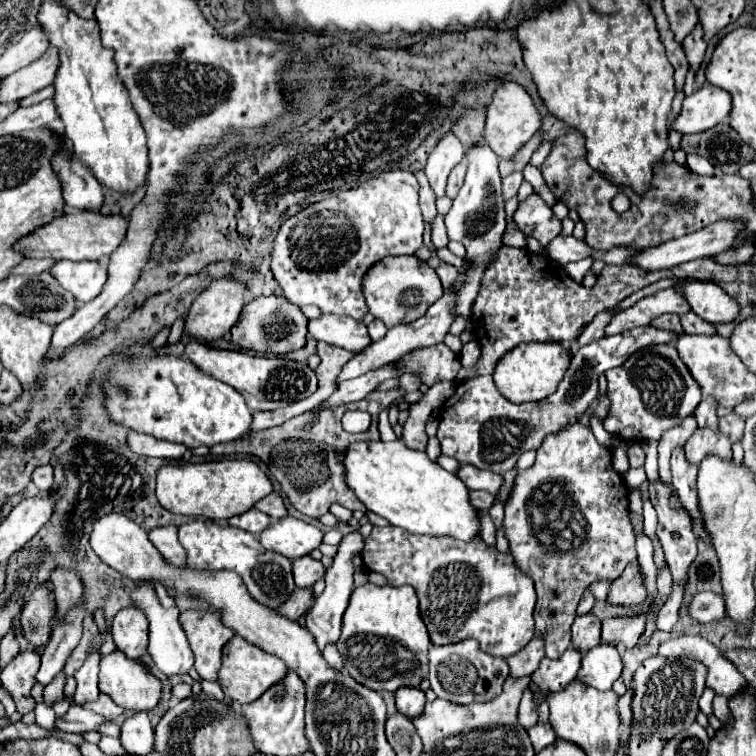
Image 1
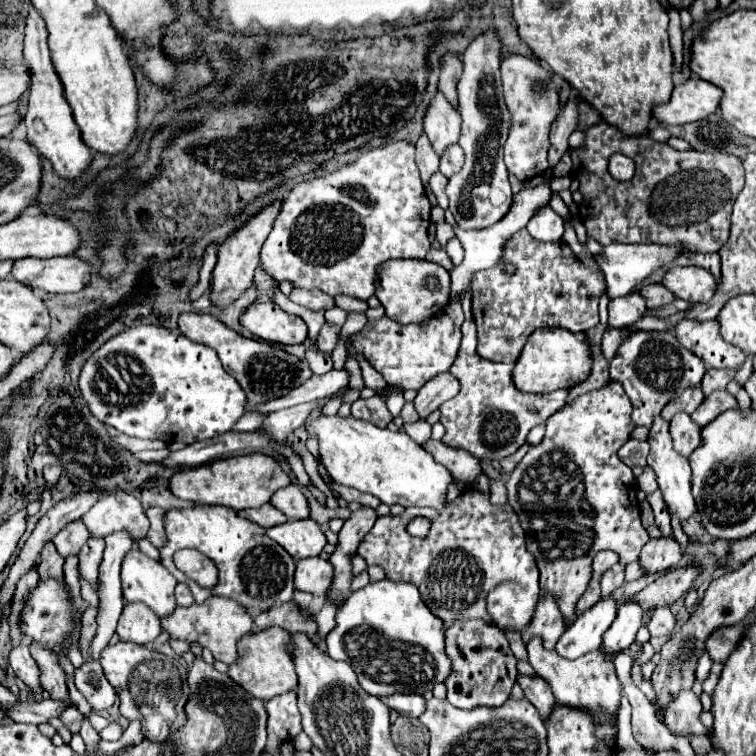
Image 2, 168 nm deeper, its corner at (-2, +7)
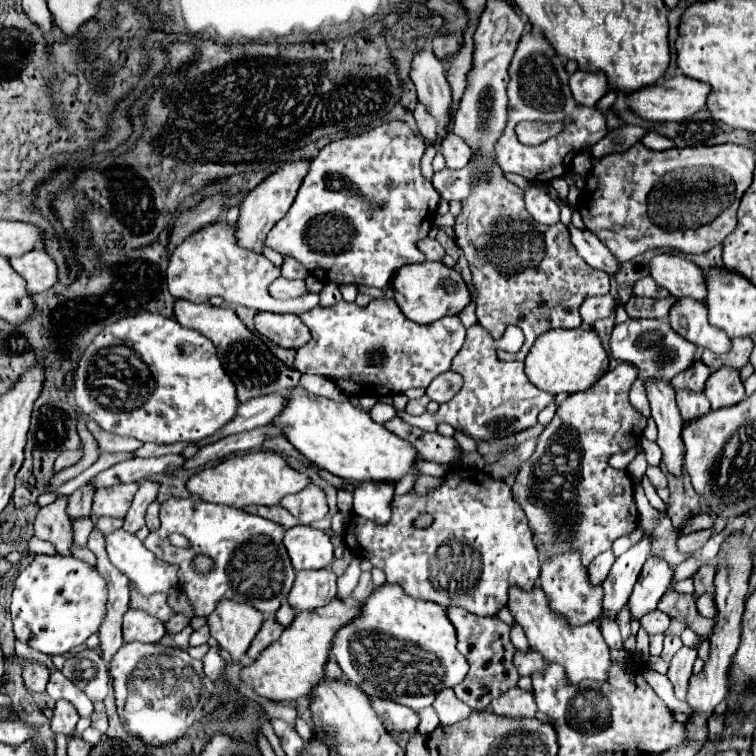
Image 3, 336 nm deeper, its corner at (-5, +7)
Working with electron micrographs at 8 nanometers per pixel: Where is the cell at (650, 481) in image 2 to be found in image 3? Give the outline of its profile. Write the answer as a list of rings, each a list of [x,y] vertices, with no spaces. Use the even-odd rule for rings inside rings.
[[[641,440],[641,446],[645,450],[645,456],[647,456],[647,464],[649,466],[659,466],[661,462],[661,450],[655,442],[649,442],[649,440]]]

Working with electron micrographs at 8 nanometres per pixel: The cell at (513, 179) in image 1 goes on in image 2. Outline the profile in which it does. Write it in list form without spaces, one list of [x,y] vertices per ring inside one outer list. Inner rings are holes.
[[[510,54],[508,58],[502,60],[500,72],[502,72],[506,106],[512,112],[512,128],[504,144],[504,164],[510,174],[514,174],[518,180],[524,182],[534,176],[540,176],[550,168],[548,132],[550,124],[554,122],[554,116],[558,116],[560,112],[560,96],[550,72],[540,62],[528,56]]]

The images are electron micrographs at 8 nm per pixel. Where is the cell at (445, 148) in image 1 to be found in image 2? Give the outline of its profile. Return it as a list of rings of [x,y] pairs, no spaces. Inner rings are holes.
[[[436,92],[428,110],[424,114],[424,132],[428,134],[434,150],[442,156],[448,144],[458,142],[458,128],[460,128],[458,110],[444,98],[442,92]]]

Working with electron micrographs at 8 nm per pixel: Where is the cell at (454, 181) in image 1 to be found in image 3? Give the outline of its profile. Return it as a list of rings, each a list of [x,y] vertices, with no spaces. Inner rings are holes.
[[[449,132],[443,138],[441,152],[445,156],[447,168],[451,168],[451,170],[459,170],[459,168],[463,168],[471,160],[471,148],[465,144],[463,138],[455,136],[453,132]]]

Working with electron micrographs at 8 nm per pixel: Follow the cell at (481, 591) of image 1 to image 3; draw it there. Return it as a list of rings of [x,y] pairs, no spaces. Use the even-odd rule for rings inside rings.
[[[467,468],[451,470],[444,477],[439,490],[431,492],[425,498],[417,498],[413,492],[395,496],[391,504],[391,520],[387,524],[375,524],[365,518],[351,516],[345,528],[345,544],[355,556],[369,558],[375,568],[383,570],[387,582],[401,584],[409,596],[435,602],[445,610],[451,606],[459,606],[475,616],[497,616],[499,610],[507,606],[509,588],[517,586],[521,590],[533,590],[541,570],[539,554],[535,550],[525,512],[511,498],[509,486],[505,482],[493,480],[481,470]],[[419,512],[429,512],[435,518],[431,528],[413,528],[413,518]]]

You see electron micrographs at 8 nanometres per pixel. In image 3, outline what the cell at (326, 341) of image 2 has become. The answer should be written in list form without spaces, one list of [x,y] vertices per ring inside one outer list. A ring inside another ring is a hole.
[[[373,300],[365,308],[359,308],[355,302],[339,302],[333,308],[321,308],[315,306],[309,312],[303,312],[299,316],[311,330],[311,340],[301,346],[295,354],[293,368],[299,372],[309,374],[321,374],[329,380],[333,380],[347,396],[395,396],[403,394],[409,388],[427,388],[429,382],[447,372],[451,368],[453,356],[459,352],[459,348],[465,342],[465,326],[461,324],[459,316],[445,316],[441,320],[435,320],[433,324],[421,326],[411,320],[407,320],[401,310],[397,308],[395,300]]]

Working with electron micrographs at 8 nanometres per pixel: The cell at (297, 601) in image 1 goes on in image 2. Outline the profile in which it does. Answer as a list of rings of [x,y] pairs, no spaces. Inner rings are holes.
[[[292,602],[286,604],[278,604],[266,612],[260,612],[254,620],[254,632],[258,630],[266,630],[270,626],[280,626],[286,628],[290,634],[294,632],[302,632],[306,634],[316,646],[322,644],[322,640],[318,638],[318,626],[312,620],[302,620],[300,608],[294,606]]]

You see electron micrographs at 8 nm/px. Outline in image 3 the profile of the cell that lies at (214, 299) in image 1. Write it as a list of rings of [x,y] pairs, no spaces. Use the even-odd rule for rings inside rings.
[[[309,160],[285,164],[277,172],[273,172],[267,180],[263,180],[251,194],[245,196],[245,200],[241,202],[237,230],[235,230],[235,238],[237,238],[237,244],[241,248],[247,248],[247,250],[257,252],[257,254],[263,252],[263,242],[265,242],[267,232],[287,214],[287,208],[293,204],[295,194],[301,186],[301,180],[307,174],[307,170],[309,170]]]

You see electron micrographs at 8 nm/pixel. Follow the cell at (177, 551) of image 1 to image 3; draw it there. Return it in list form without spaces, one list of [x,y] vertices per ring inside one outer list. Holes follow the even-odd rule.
[[[153,502],[149,508],[147,508],[147,528],[149,530],[157,530],[159,528],[159,502]]]

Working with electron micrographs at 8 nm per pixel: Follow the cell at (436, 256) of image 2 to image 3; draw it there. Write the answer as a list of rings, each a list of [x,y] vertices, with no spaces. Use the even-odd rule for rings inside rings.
[[[431,238],[421,240],[421,242],[419,242],[419,248],[421,248],[421,252],[427,256],[427,260],[443,260],[443,256],[445,256],[443,246],[441,246],[437,240],[431,240]]]

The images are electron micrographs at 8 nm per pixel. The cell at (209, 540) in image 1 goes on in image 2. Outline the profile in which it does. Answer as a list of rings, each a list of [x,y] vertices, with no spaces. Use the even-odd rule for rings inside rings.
[[[194,506],[194,508],[174,508],[164,514],[164,528],[168,542],[160,548],[160,562],[174,574],[178,582],[184,582],[198,604],[202,604],[210,594],[234,598],[238,604],[248,608],[250,612],[264,612],[276,604],[290,602],[294,592],[294,560],[292,556],[280,548],[280,544],[274,544],[266,536],[266,530],[246,518],[240,518],[234,510],[226,506]],[[180,548],[196,548],[208,558],[214,560],[214,564],[220,570],[218,584],[214,590],[200,588],[194,580],[190,580],[186,574],[182,574],[174,562],[172,554]]]

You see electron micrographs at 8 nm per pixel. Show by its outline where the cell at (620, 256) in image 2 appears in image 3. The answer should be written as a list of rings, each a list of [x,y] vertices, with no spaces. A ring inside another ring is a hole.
[[[569,226],[571,242],[577,248],[579,256],[593,268],[607,272],[609,276],[615,276],[621,270],[621,262],[605,248],[605,244],[589,230],[577,230],[575,226]]]

